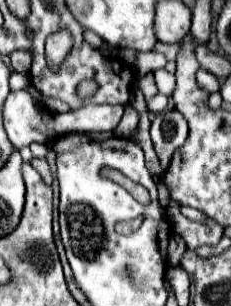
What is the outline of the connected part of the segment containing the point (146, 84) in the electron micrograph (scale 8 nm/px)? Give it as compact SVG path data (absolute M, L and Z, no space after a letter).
M148 73L148 75L144 75L142 79L140 79L140 83L138 83L138 87L142 89L142 93L144 93L144 97L146 97L146 101L148 99L152 99L156 93L158 93L158 89L156 89L156 83L154 83L154 77L152 77L152 73Z

